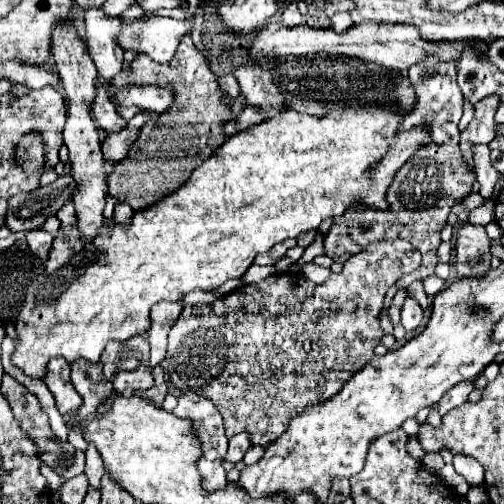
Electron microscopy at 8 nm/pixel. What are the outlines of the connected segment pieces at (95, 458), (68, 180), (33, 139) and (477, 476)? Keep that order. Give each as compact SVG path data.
M88 442L88 448L86 448L86 476L88 476L88 482L90 486L98 486L100 484L100 478L104 476L104 464L102 464L102 458L96 450L96 446L92 442Z
M66 172L62 174L62 180L40 186L28 194L12 196L4 216L6 226L12 232L28 232L40 228L48 216L56 216L58 210L72 200L74 190L76 184L72 184L72 176Z
M36 132L24 134L20 140L20 148L16 148L16 160L26 172L40 172L44 168L44 144L40 144L40 136Z
M454 456L454 470L466 478L470 486L478 486L484 482L484 468L472 460L470 456Z

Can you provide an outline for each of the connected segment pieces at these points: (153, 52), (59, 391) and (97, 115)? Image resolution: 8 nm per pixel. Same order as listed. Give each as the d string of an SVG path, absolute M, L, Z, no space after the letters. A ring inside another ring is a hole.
M152 16L148 22L134 22L124 24L122 22L122 34L118 38L120 46L124 50L134 50L136 54L146 54L152 60L164 64L170 62L180 38L190 32L192 18L190 20L172 20L172 18L158 18Z
M64 358L50 360L44 382L46 382L48 390L52 392L52 396L56 398L56 408L60 410L60 414L76 412L82 406L80 394L76 392L76 388L72 386L72 380L70 380L70 366Z
M100 90L100 94L96 96L94 104L92 104L92 116L98 122L98 128L104 132L120 132L124 130L126 122L122 120L122 116L118 114L116 106L110 102L110 98L106 98L108 94L104 90Z

